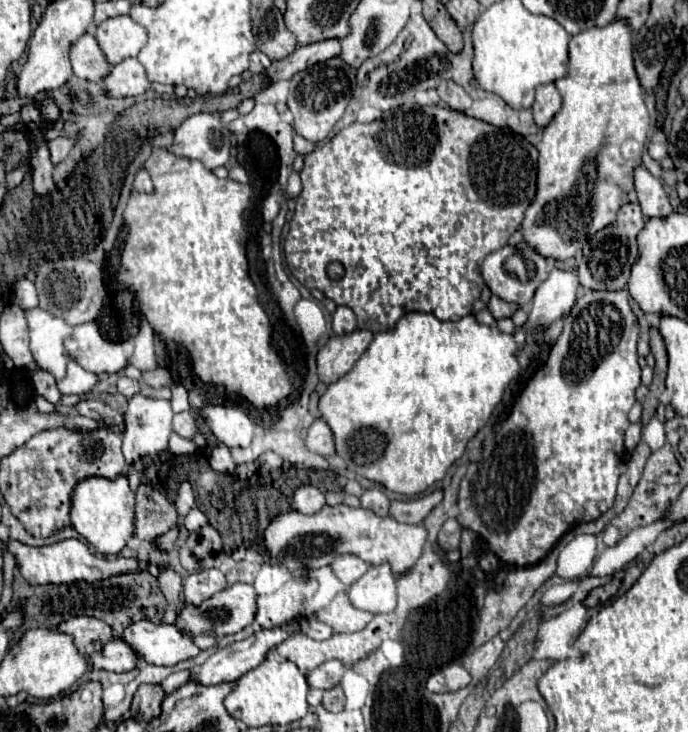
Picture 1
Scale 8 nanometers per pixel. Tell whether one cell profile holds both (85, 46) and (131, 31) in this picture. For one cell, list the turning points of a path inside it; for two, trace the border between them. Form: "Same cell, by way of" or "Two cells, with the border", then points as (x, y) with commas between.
Two cells, with the border (93, 32), (95, 40), (97, 40), (103, 54), (106, 56), (107, 62), (113, 66)

